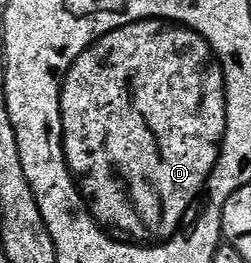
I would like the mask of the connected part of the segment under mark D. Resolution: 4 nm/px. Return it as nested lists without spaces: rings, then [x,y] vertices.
[[[146,20],[143,22],[132,22],[118,30],[112,30],[110,34],[102,36],[98,42],[92,42],[85,51],[71,64],[71,68],[65,74],[65,82],[61,85],[61,123],[63,124],[63,148],[65,149],[65,159],[69,165],[69,170],[73,173],[73,179],[76,180],[81,194],[85,197],[85,202],[89,206],[89,213],[94,215],[106,230],[116,232],[122,239],[132,240],[137,244],[156,244],[164,242],[173,237],[182,229],[181,221],[185,218],[185,213],[193,206],[193,201],[198,201],[199,195],[206,189],[211,172],[217,163],[217,157],[221,151],[221,142],[225,139],[225,129],[227,128],[227,104],[225,103],[225,77],[221,71],[221,63],[217,61],[217,56],[212,48],[205,43],[204,38],[200,38],[194,30],[187,30],[183,26],[176,25],[164,20]]]

